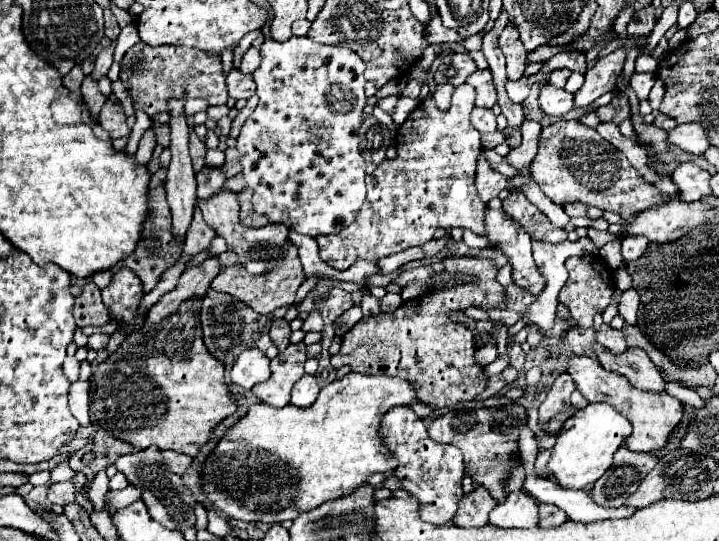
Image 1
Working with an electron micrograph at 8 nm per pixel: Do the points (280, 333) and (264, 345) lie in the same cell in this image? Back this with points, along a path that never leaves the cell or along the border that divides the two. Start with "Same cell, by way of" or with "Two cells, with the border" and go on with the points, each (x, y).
Two cells, with the border (267, 332), (270, 336), (270, 339), (274, 342), (274, 345), (276, 345), (276, 347), (278, 348), (279, 352)

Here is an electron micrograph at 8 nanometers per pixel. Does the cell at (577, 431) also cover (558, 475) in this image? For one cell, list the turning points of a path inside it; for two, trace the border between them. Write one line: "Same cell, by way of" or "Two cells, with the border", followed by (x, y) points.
Same cell, by way of (575, 454)

